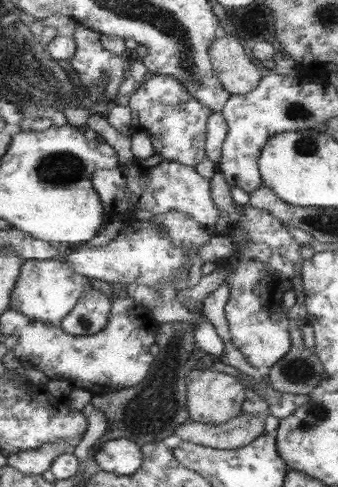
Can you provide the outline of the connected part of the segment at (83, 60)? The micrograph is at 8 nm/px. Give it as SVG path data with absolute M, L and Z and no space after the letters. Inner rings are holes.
M79 22L77 26L77 54L72 59L68 60L68 64L70 64L72 71L79 76L80 83L82 83L82 86L87 90L96 87L98 83L101 83L101 80L109 78L109 84L107 85L105 92L102 92L102 96L110 99L112 102L120 94L122 84L125 83L128 75L129 65L126 62L127 56L117 56L114 52L106 49L105 45L102 44L102 34L98 31L93 28L88 28Z

